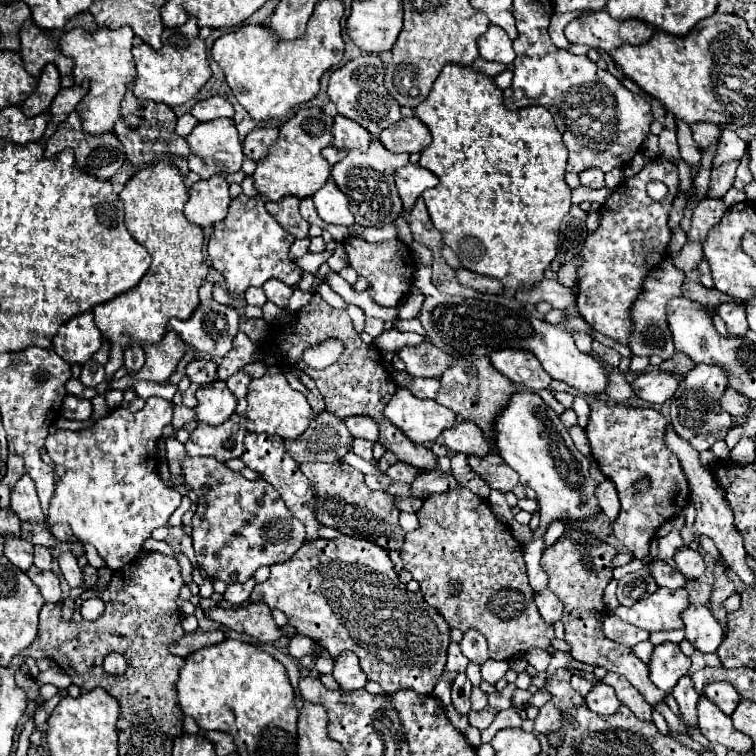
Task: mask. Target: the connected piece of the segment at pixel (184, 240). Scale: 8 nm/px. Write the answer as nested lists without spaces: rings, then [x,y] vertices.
[[[153,163],[137,171],[119,193],[125,205],[125,227],[137,243],[151,255],[151,267],[133,291],[127,291],[93,309],[95,323],[109,341],[107,379],[123,367],[123,349],[131,343],[159,343],[167,333],[169,319],[187,319],[199,305],[199,287],[207,277],[209,265],[203,257],[203,231],[187,221],[183,209],[187,203],[187,185],[179,169],[171,163]]]

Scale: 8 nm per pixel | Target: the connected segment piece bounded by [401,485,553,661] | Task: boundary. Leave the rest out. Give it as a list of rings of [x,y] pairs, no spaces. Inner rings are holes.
[[[457,485],[457,489],[453,491],[427,497],[421,511],[417,511],[417,517],[419,527],[413,533],[407,533],[403,541],[403,567],[411,571],[413,579],[421,585],[425,601],[443,615],[449,627],[463,633],[469,629],[481,631],[489,643],[489,657],[499,661],[519,657],[533,647],[551,647],[553,627],[547,625],[535,609],[535,597],[523,561],[523,545],[511,535],[509,527],[491,513],[491,507],[485,499],[475,495],[471,489]],[[455,585],[461,589],[457,595],[451,595],[451,587]]]

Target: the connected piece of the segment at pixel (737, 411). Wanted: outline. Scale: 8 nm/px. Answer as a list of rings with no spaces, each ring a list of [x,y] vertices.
[[[727,387],[719,401],[719,407],[729,415],[745,415],[749,411],[749,401],[743,395],[739,395],[735,389]]]

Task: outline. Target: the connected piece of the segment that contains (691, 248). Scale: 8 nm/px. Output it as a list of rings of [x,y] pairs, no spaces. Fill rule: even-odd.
[[[687,241],[679,253],[673,253],[673,255],[671,255],[671,261],[673,261],[673,265],[675,265],[679,271],[683,271],[683,273],[689,275],[691,271],[697,269],[701,257],[703,257],[701,245],[697,245],[697,243],[693,243],[693,241]]]

